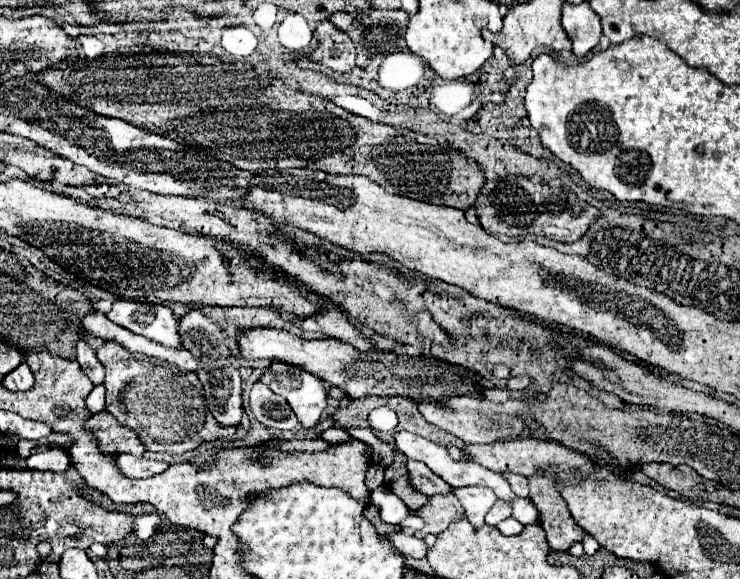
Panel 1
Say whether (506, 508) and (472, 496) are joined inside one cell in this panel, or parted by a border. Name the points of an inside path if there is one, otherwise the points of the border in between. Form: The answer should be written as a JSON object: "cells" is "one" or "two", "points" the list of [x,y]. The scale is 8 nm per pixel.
{"cells":"two","points":[[485,524],[485,516],[487,515],[487,512],[494,506],[494,503],[497,500]]}

